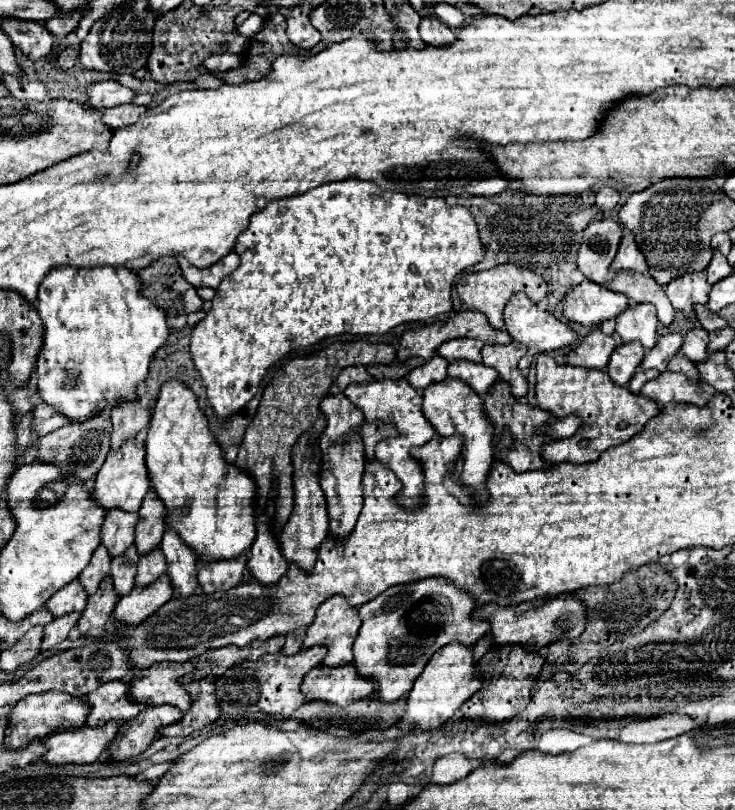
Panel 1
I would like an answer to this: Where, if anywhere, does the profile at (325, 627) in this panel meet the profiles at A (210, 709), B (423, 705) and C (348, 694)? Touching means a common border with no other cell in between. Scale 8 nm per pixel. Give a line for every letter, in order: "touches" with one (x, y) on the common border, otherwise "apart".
A: apart
B: apart
C: touches (340, 665)

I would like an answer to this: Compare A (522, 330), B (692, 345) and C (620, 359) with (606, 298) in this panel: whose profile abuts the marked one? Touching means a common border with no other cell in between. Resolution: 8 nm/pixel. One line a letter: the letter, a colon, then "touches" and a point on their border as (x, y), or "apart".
A: touches (565, 320)
B: apart
C: apart

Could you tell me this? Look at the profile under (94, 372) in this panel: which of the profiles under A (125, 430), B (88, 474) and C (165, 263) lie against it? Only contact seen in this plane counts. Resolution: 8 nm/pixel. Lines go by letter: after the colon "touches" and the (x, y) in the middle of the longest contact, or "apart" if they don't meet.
A: touches (125, 401)
B: touches (84, 421)
C: touches (148, 296)

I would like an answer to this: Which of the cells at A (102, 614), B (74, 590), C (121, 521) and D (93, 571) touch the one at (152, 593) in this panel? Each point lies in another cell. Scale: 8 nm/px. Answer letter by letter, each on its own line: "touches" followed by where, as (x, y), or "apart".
A: touches (114, 607)
B: apart
C: apart
D: apart

